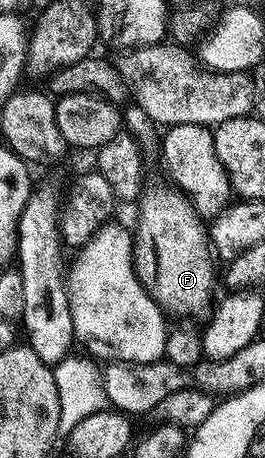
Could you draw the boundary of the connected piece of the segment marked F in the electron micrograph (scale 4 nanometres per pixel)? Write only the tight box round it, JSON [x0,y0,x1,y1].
[132,184,220,317]

